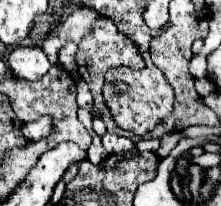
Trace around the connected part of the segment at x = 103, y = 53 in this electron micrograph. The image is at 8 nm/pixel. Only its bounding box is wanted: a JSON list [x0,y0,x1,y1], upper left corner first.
[76,16,144,138]

